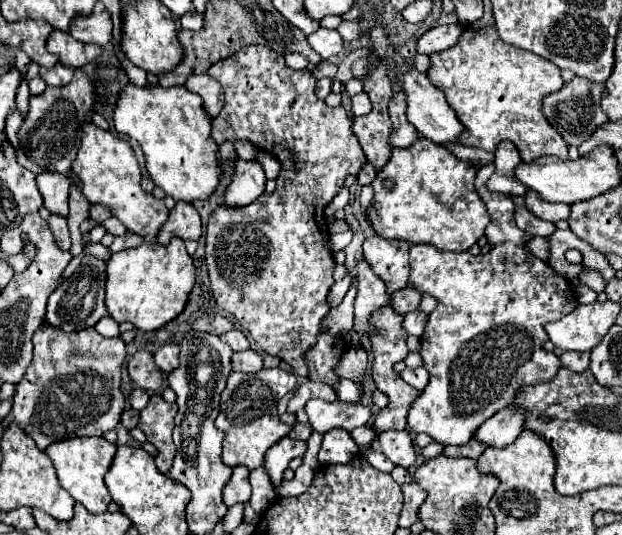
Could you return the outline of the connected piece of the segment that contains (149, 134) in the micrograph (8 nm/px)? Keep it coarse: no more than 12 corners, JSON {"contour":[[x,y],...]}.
{"contour":[[127,84],[113,120],[175,202],[223,176],[211,120],[185,86]]}

